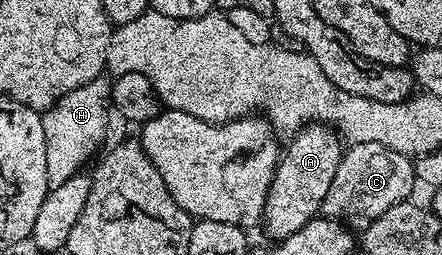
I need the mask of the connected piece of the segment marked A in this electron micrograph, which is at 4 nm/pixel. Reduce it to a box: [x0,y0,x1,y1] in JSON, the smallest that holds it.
[261,123,344,239]

